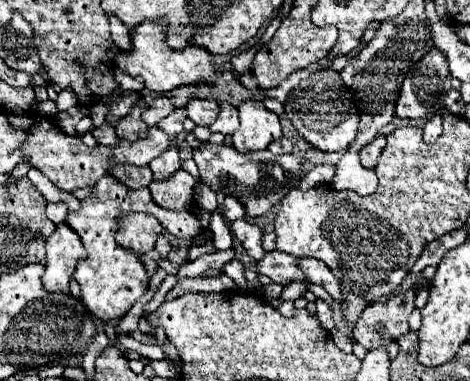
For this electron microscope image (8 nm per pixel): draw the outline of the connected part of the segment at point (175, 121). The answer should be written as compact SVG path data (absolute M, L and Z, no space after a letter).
M175 108L167 118L163 118L163 122L159 122L159 130L163 130L165 134L171 134L171 136L175 136L175 134L179 134L181 130L183 130L183 118L185 118L187 114L185 114L185 110L183 108Z

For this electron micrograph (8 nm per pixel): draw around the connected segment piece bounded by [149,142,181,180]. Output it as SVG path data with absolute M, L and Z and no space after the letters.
M173 142L173 144L165 150L165 154L161 154L159 158L155 158L155 160L149 164L149 168L153 170L153 178L155 178L155 180L167 178L167 176L171 176L173 172L177 172L177 170L181 168L181 164L179 164L179 146Z

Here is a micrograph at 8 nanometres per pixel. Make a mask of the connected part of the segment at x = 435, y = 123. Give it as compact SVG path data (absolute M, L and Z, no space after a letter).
M435 114L433 118L429 118L423 126L423 140L427 142L435 142L439 136L441 136L441 128L443 128L443 122L441 122L441 114Z

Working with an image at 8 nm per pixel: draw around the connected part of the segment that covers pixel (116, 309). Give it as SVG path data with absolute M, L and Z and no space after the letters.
M103 176L89 198L83 200L81 210L67 214L67 224L81 236L81 242L87 250L87 258L79 260L79 266L75 266L73 278L81 286L81 300L89 308L91 314L95 314L101 322L111 322L123 318L131 306L147 292L149 288L149 274L143 266L141 258L137 254L131 254L131 250L123 250L115 242L117 232L117 216L127 212L149 212L165 226L167 232L171 232L177 238L195 238L199 234L201 224L197 216L189 210L163 210L155 204L155 200L149 194L149 188L129 190L123 184L119 184L113 176Z

